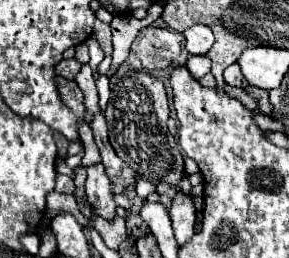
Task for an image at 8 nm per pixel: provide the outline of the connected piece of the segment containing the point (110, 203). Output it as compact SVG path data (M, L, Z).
M93 163L87 167L87 199L101 217L105 219L115 217L117 205L111 197L111 185L109 185L109 177L105 173L103 163Z

